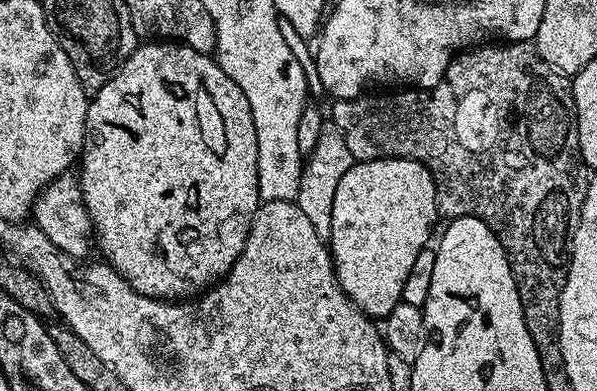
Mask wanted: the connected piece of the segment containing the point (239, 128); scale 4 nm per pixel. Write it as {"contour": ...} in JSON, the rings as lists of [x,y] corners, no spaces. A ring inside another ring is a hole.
{"contour":[[[146,42],[135,48],[113,78],[100,91],[93,93],[86,105],[86,137],[82,143],[80,168],[81,164],[82,193],[90,215],[92,232],[96,237],[97,251],[98,248],[102,251],[101,259],[117,270],[130,283],[132,290],[153,300],[182,302],[197,297],[219,283],[232,270],[236,258],[240,258],[260,203],[256,122],[252,122],[252,110],[240,86],[236,86],[236,82],[224,74],[217,59],[211,58],[207,53],[197,52],[186,44],[177,42]]]}

